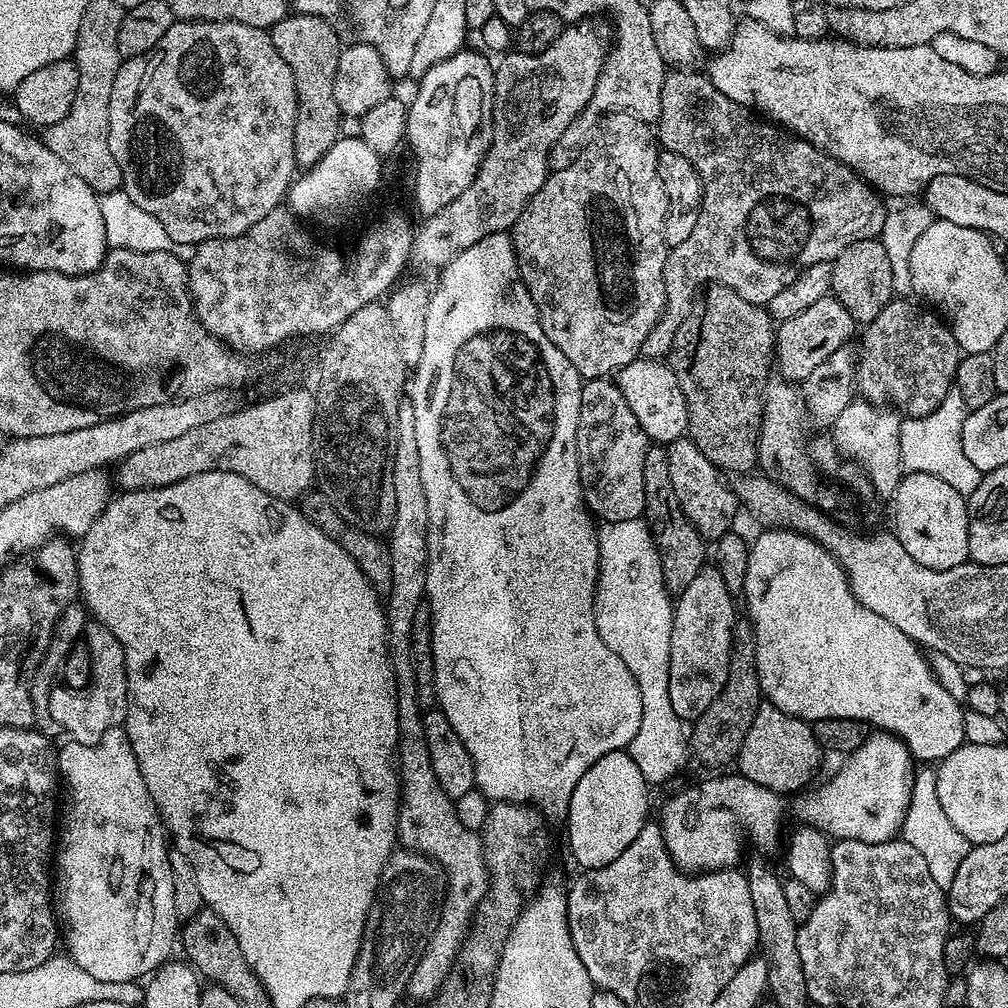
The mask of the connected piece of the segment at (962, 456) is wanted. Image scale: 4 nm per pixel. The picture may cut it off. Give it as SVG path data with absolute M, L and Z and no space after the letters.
M955 386L946 394L946 398L929 416L914 416L901 419L900 422L900 466L905 473L921 472L942 478L954 486L965 498L978 490L982 473L970 466L970 458L962 450L962 422L966 409L962 394Z

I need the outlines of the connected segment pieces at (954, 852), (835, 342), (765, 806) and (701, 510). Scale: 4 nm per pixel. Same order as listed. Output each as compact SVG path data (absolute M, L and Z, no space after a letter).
M924 766L917 771L910 806L907 807L906 818L900 834L907 844L913 846L914 850L917 850L918 854L925 859L934 882L946 890L953 882L954 876L958 872L958 866L962 864L962 859L966 858L972 845L956 830L942 811L936 792L936 780L937 774L933 767Z
M829 294L818 298L814 306L802 310L789 320L779 321L776 329L775 361L778 363L778 372L783 379L793 382L804 382L810 374L834 351L847 345L852 339L854 321L852 315L838 302L836 297Z
M716 774L713 780L704 780L701 784L692 784L689 788L684 788L681 792L676 792L664 804L664 809L660 812L658 823L662 830L662 838L666 842L666 850L681 870L689 874L699 874L701 872L719 872L722 868L735 869L736 864L740 860L740 847L744 844L744 836L748 836L748 840L752 844L757 844L760 848L772 848L776 844L776 839L780 836L780 800L782 800L781 793L770 790L766 786L760 786L758 782L750 782L746 777L733 774L733 776L720 776L724 774Z
M687 435L670 441L666 444L668 450L668 461L670 462L670 483L674 485L674 494L678 494L678 502L682 506L682 510L686 514L686 518L696 527L698 534L705 542L717 542L722 539L728 532L733 531L732 523L736 520L736 504L738 508L738 496L732 488L727 484L725 477L720 469L714 466L714 462L710 462L710 458L706 458L706 454L702 454L702 450L698 450L698 446Z

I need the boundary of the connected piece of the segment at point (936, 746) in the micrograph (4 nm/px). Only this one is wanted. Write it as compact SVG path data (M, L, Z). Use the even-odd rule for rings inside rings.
M772 526L767 529L756 541L752 540L749 547L749 566L746 568L746 578L742 600L748 603L747 619L752 621L752 629L756 635L756 673L760 683L760 691L763 699L769 704L778 706L786 714L796 716L800 720L821 720L822 718L850 718L859 720L865 726L873 729L890 732L897 736L910 750L913 761L916 762L941 762L958 750L965 743L962 722L964 721L965 709L956 701L956 696L932 673L928 665L925 653L919 644L915 644L894 622L886 622L882 614L874 614L874 610L866 610L858 598L854 598L852 587L848 585L848 576L844 568L836 561L831 552L827 552L819 542L810 536L801 536L799 532L793 532L783 526Z

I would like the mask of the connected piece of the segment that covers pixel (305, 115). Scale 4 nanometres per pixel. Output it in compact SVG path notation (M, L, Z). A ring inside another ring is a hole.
M296 12L282 18L271 28L270 35L274 42L274 50L282 54L286 66L290 66L290 74L294 74L296 87L296 121L294 122L294 158L301 169L313 168L334 146L340 136L342 113L338 110L338 102L334 102L334 74L338 66L338 58L342 41L338 33L317 16Z

